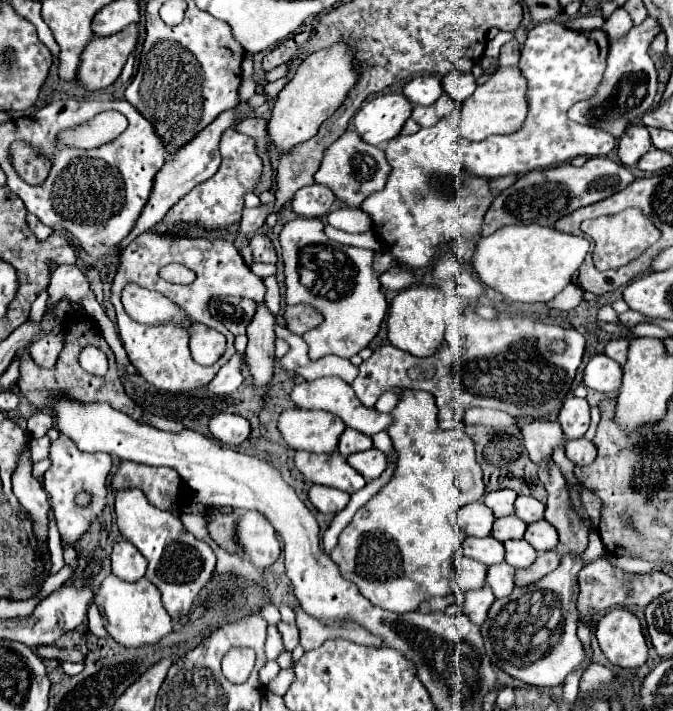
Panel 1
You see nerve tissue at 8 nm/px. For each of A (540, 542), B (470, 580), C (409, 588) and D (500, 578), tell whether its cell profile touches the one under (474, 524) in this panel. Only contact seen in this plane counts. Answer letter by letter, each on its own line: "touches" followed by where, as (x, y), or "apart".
A: apart
B: apart
C: touches (458, 518)
D: apart

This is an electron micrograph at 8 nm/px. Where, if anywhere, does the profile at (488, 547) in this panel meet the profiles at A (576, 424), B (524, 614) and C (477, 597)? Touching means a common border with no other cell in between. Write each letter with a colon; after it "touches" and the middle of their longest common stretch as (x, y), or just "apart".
A: apart
B: apart
C: apart

